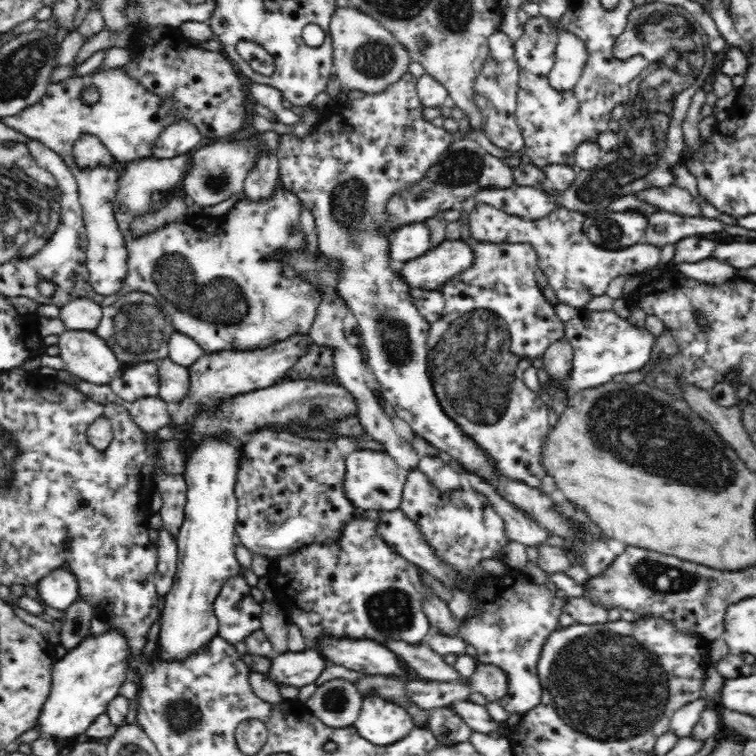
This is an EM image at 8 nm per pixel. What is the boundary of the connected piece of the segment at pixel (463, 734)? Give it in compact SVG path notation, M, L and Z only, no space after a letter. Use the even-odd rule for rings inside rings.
M450 706L435 708L427 722L427 728L434 733L440 745L468 741L473 732Z

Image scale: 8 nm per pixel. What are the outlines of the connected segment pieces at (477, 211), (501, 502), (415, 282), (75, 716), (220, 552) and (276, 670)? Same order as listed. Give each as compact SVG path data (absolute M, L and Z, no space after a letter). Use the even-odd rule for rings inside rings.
M476 204L467 216L468 230L476 241L488 242L527 242L537 252L539 268L542 269L548 284L552 287L559 303L574 309L585 309L596 296L606 295L613 278L618 275L642 274L654 268L660 260L661 248L650 243L638 244L620 249L606 250L590 242L588 232L582 229L585 216L578 211L568 210L558 205L548 216L536 220L510 215L503 210Z
M444 454L440 456L443 457L445 461L448 461L449 464L452 464L456 471L465 473L472 489L488 498L488 501L492 504L492 509L496 510L496 513L500 514L500 517L504 519L508 539L514 539L514 541L520 542L520 544L524 544L524 546L532 546L532 548L538 548L538 546L548 544L549 532L537 524L535 519L529 516L529 514L524 513L523 510L520 510L517 506L513 506L511 502L506 501L505 498L501 498L501 496L497 494L495 486L487 484L483 478L464 469L459 462L445 457Z
M462 238L445 239L426 254L401 264L398 271L412 289L436 290L455 274L472 266L474 258L474 251Z
M108 629L102 634L84 637L66 656L54 662L52 688L36 727L58 741L75 742L97 716L106 713L108 704L120 695L124 680L131 679L128 658L130 649L124 630Z
M220 436L206 438L200 442L198 448L192 450L190 460L185 466L183 475L187 486L187 501L184 505L184 520L177 536L178 567L172 588L165 596L166 602L163 602L164 612L159 616L162 628L158 634L158 660L186 660L188 656L207 646L219 634L218 617L213 609L216 596L229 577L236 574L242 576L246 572L235 555L237 498L233 488L236 482L236 466L239 463L239 446L235 446L236 441L238 440L223 440Z
M314 648L304 651L284 651L281 655L272 656L267 676L278 685L296 686L300 689L312 684L324 670L328 660Z

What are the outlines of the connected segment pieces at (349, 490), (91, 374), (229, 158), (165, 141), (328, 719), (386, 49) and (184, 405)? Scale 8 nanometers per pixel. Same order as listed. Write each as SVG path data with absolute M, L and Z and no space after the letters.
M354 448L346 458L344 493L356 508L367 511L396 510L401 502L401 490L406 471L400 468L386 451L362 450Z
M67 330L58 335L57 346L66 370L88 383L108 385L120 374L119 358L95 331Z
M272 130L261 134L260 140L243 139L238 141L220 142L206 145L189 156L189 168L184 175L184 192L202 208L214 206L232 195L238 196L243 192L243 182L248 171L257 163L260 153L277 152L279 135Z
M180 115L178 120L167 126L152 144L152 156L156 159L172 158L179 154L186 154L200 144L202 135L196 125L188 121L184 115Z
M338 677L317 686L305 704L326 726L347 727L355 724L361 700L354 682Z
M338 7L329 18L329 34L333 44L333 72L340 79L342 88L346 86L351 90L358 90L365 94L380 94L390 84L408 72L408 65L412 62L409 52L386 30L380 22L364 11L354 7Z
M292 333L284 339L272 342L270 346L260 347L258 350L222 350L214 354L205 354L200 360L189 366L190 390L178 402L178 410L172 416L174 424L181 426L192 416L197 402L217 403L218 399L226 395L236 395L246 391L272 386L273 382L286 376L298 362L309 352L314 345L310 333Z

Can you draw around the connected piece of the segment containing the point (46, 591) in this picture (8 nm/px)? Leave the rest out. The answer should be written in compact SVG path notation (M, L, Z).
M68 567L56 568L50 571L37 583L41 602L49 611L60 616L79 598L79 582L76 575Z

